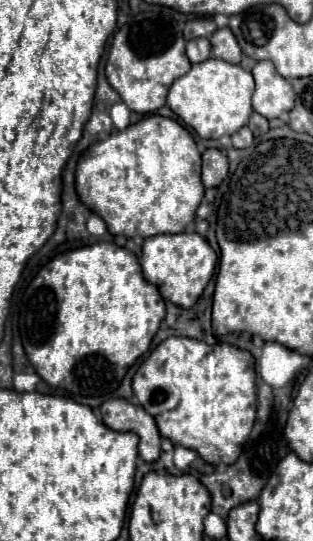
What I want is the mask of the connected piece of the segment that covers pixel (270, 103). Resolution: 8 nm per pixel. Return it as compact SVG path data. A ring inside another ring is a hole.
M256 62L256 66L252 68L252 76L256 80L252 106L258 114L272 120L278 118L282 112L290 112L294 108L294 88L286 78L278 76L274 64Z

